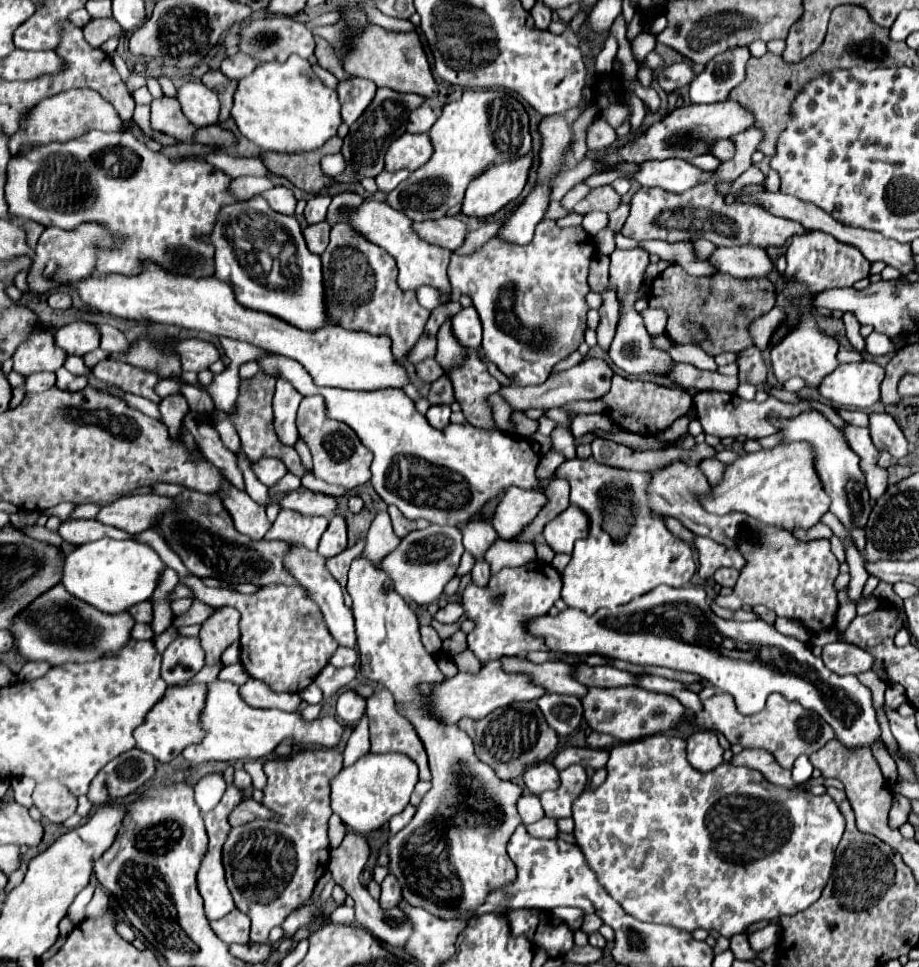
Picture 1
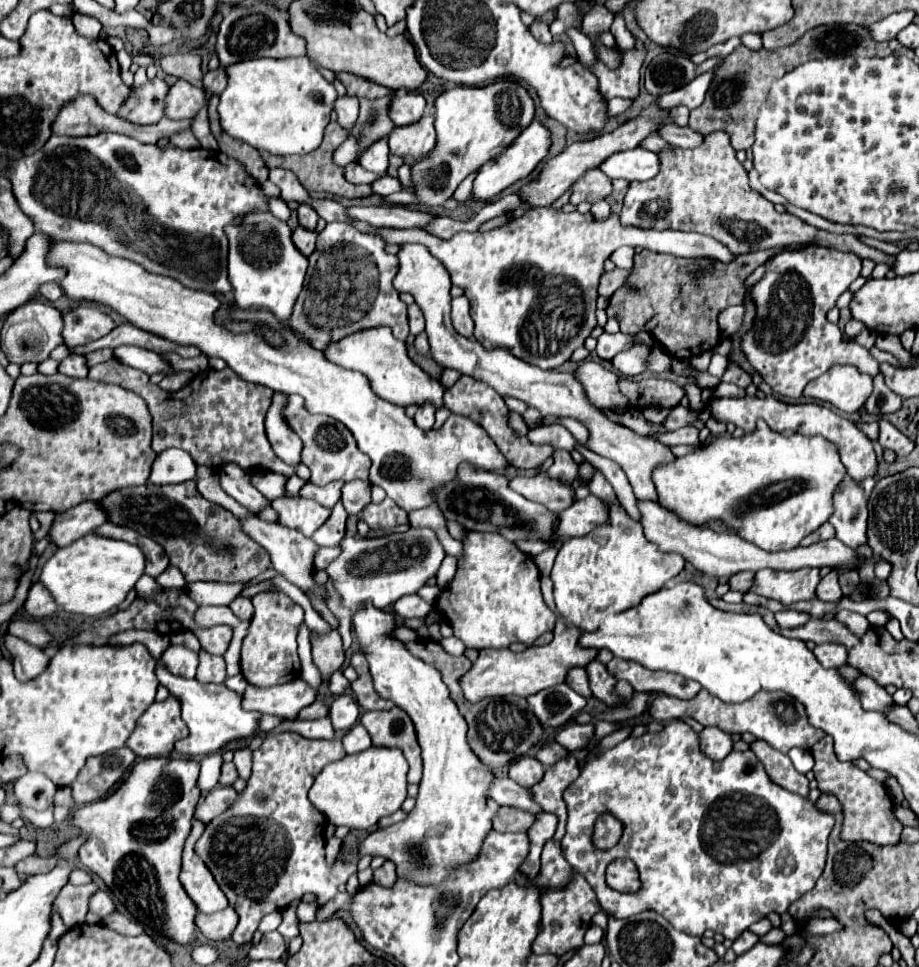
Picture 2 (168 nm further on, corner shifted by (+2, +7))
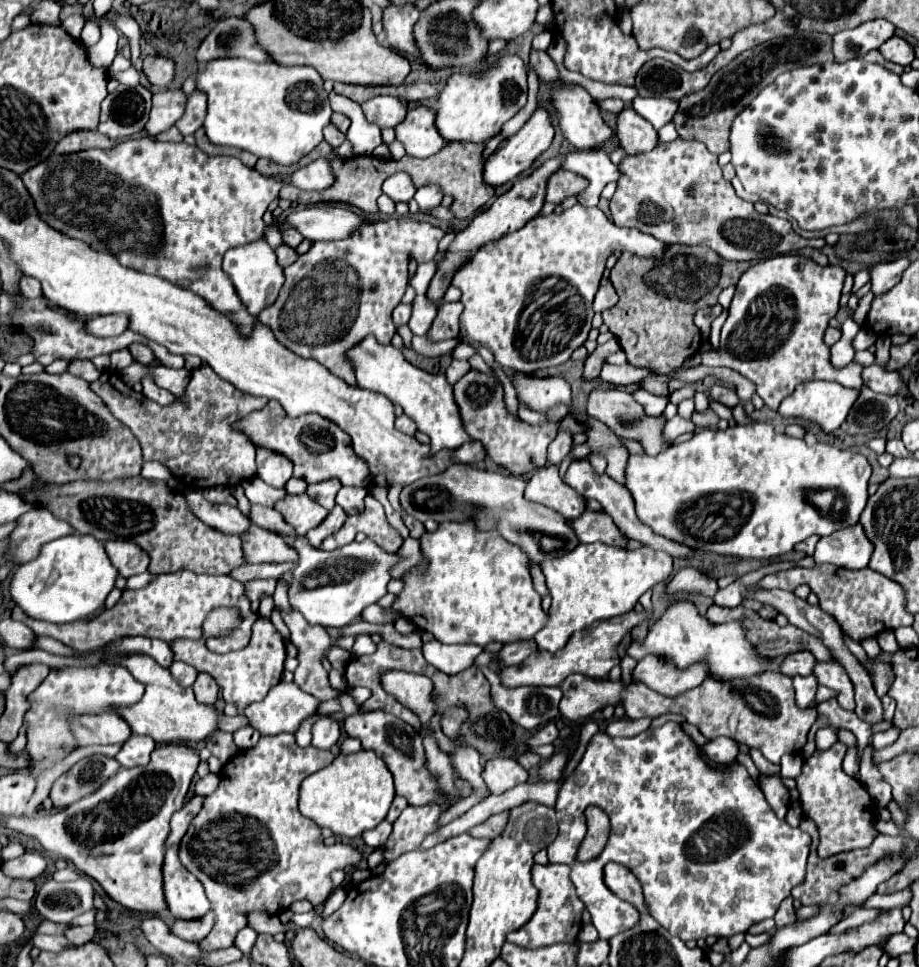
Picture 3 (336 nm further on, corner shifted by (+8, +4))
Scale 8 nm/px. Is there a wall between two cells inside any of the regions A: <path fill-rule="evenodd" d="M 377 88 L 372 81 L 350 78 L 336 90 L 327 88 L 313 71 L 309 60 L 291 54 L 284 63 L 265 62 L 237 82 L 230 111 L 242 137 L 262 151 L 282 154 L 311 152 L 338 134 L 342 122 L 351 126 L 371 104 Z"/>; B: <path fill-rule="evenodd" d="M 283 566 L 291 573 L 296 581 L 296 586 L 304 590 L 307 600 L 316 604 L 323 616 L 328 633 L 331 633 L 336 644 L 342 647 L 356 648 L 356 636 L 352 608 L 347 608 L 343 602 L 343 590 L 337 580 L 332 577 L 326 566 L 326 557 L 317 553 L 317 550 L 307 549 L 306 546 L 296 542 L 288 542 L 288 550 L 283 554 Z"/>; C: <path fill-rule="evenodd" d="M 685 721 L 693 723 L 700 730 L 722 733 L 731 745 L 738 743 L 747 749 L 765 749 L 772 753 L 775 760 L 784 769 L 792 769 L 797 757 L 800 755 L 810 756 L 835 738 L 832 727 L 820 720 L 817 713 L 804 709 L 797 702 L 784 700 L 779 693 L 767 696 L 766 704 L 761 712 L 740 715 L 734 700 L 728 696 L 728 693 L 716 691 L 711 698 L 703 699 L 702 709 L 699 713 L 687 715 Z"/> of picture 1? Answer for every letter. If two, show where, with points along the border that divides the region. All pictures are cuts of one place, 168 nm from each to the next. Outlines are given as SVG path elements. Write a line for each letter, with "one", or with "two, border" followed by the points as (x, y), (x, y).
A: two, border (336, 90), (340, 104), (339, 114), (342, 121)
B: one
C: one

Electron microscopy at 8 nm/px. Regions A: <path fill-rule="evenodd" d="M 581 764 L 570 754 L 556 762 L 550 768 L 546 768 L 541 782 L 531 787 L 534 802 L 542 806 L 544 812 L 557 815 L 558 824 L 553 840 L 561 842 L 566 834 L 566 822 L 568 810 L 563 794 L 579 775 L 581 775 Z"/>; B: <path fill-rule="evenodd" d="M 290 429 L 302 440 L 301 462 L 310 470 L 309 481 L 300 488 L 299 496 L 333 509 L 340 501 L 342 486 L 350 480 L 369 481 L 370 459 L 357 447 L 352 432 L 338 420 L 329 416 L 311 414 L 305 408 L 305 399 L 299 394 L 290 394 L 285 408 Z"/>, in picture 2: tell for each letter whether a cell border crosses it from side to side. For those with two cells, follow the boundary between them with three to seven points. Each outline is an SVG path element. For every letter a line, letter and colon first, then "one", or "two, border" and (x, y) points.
A: one
B: two, border (309, 481), (317, 485), (324, 485), (335, 480), (344, 482)

